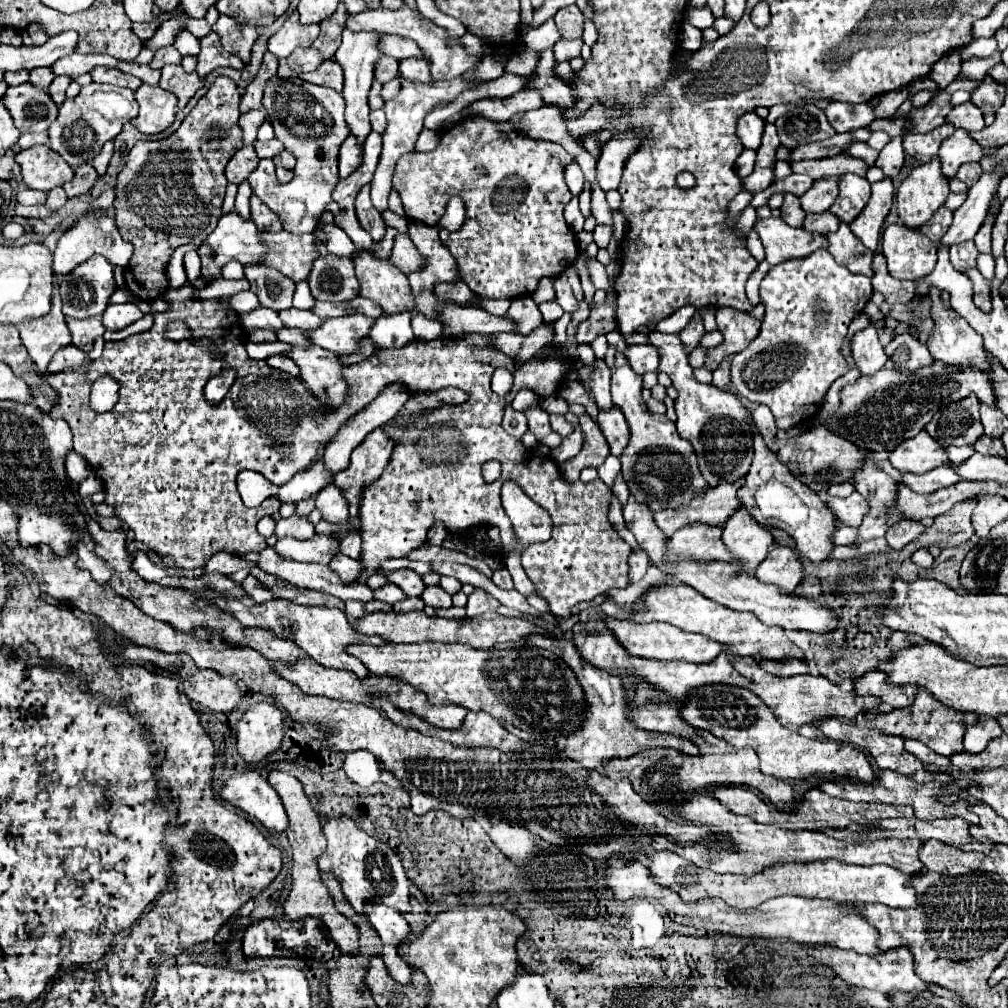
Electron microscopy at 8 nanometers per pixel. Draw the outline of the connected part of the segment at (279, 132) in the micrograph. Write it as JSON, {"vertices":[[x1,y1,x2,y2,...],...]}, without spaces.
{"vertices":[[274,76,264,90,262,104,274,126,276,138,286,144,288,152,296,154,298,162,292,182,284,186,260,186,260,172,252,172,248,176,252,192,278,214,286,232,314,232,320,216,332,202,332,190,338,184,338,150,350,134,344,120,344,98,328,86,308,84,300,78]]}

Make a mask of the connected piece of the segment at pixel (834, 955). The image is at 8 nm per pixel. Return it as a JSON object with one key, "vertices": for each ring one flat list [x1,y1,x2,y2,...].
{"vertices":[[820,946,820,962,830,966,838,976,842,976,848,984,852,986,862,986,870,990,878,990,882,994,890,992,912,992,912,990,932,990,936,984,928,984,914,972,914,956,908,948,896,948,882,952,880,956,866,956,858,954,854,950,840,950,840,948,830,948,830,946]]}

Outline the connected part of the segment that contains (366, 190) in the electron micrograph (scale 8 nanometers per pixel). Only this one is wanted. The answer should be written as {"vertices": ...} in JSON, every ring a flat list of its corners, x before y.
{"vertices":[[366,184,356,196,356,216,360,220,360,226,372,236,372,240,380,240,380,236,384,236,386,232,386,224,380,212,372,205,368,194,370,194,370,186]]}

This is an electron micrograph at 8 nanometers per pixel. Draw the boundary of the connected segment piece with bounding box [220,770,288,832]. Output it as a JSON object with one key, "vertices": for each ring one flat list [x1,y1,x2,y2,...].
{"vertices":[[258,770,232,774,224,782,220,798,228,800,236,808,242,808,246,814,262,822,270,832,284,832,288,828,286,810,280,796]]}

